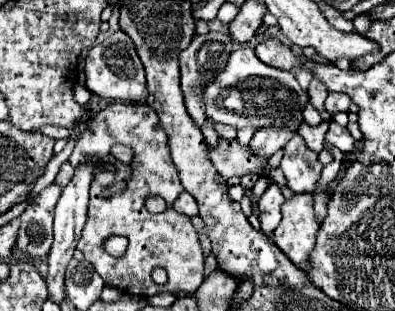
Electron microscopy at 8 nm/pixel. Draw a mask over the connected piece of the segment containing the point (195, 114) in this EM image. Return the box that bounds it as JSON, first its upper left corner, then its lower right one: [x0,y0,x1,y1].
[179,32,237,138]

